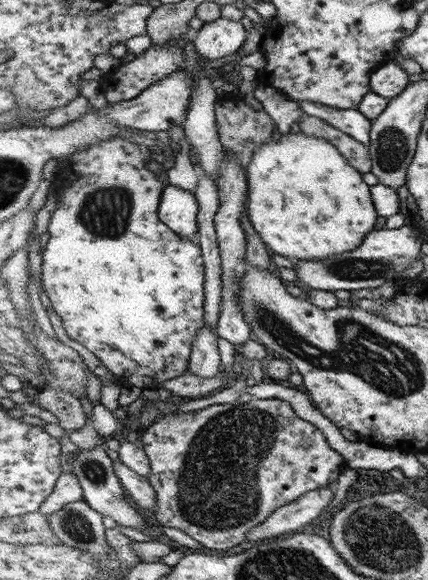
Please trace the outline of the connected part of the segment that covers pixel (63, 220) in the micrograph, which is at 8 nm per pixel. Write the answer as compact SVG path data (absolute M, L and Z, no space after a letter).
M117 134L117 136L113 136L110 140L103 140L102 142L97 142L96 144L91 144L91 146L86 146L83 150L79 150L76 154L72 156L67 156L64 158L66 164L66 174L68 174L68 166L69 169L72 170L72 176L68 176L70 178L70 182L73 182L73 185L69 186L61 197L62 208L58 210L58 212L53 213L50 219L50 223L48 226L48 232L50 234L50 241L47 244L47 248L43 250L43 284L45 285L46 292L49 295L50 300L53 304L53 309L56 313L61 317L63 321L64 327L67 330L67 334L73 339L77 340L84 346L86 346L89 350L95 353L99 359L105 364L107 369L111 374L116 377L116 381L124 387L132 388L138 387L143 389L163 389L164 384L174 378L178 378L184 374L189 368L189 358L191 352L193 351L193 340L197 338L197 332L201 330L202 327L206 325L205 322L205 264L204 264L204 254L201 252L201 248L199 245L195 245L192 240L184 240L184 237L178 236L178 233L174 232L173 228L170 228L169 224L166 224L165 221L161 219L161 204L162 199L164 199L165 190L168 188L169 183L167 180L160 180L157 172L153 172L148 169L148 158L152 159L152 155L158 152L156 147L143 147L142 145L138 145L137 143L132 142L131 139L126 139L121 134Z

